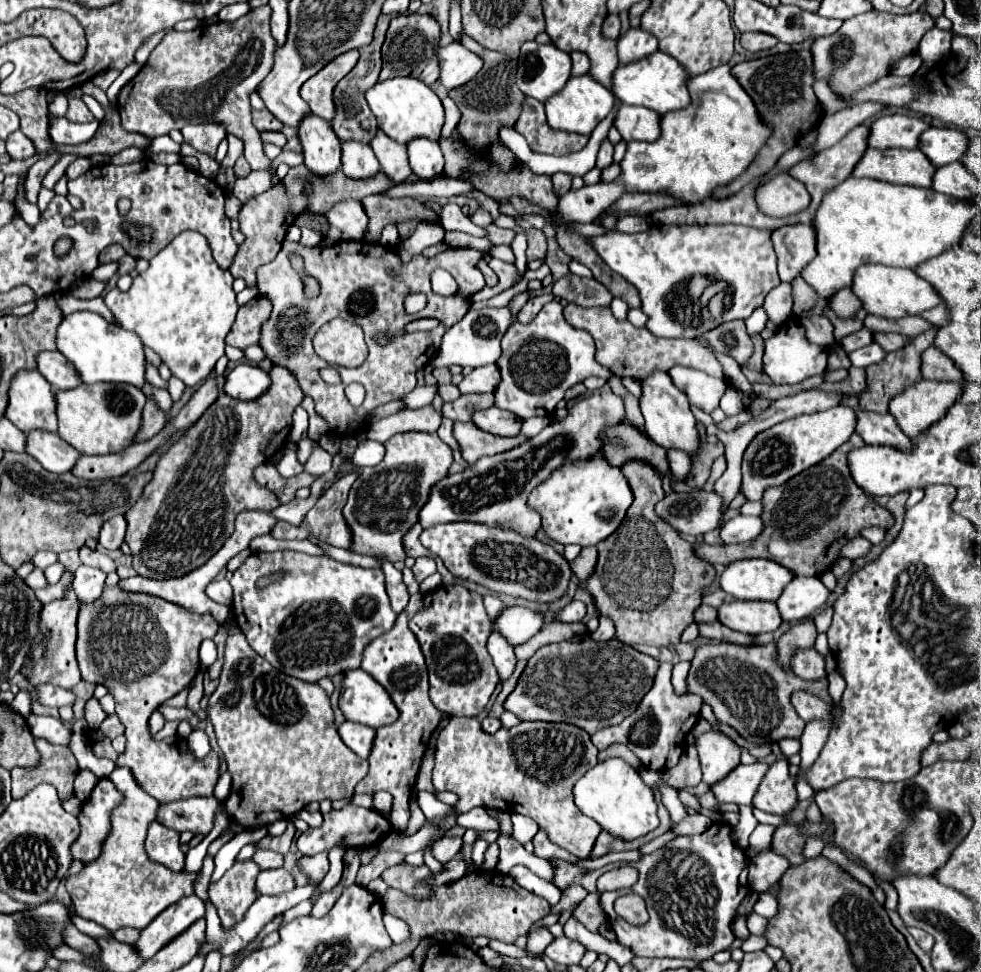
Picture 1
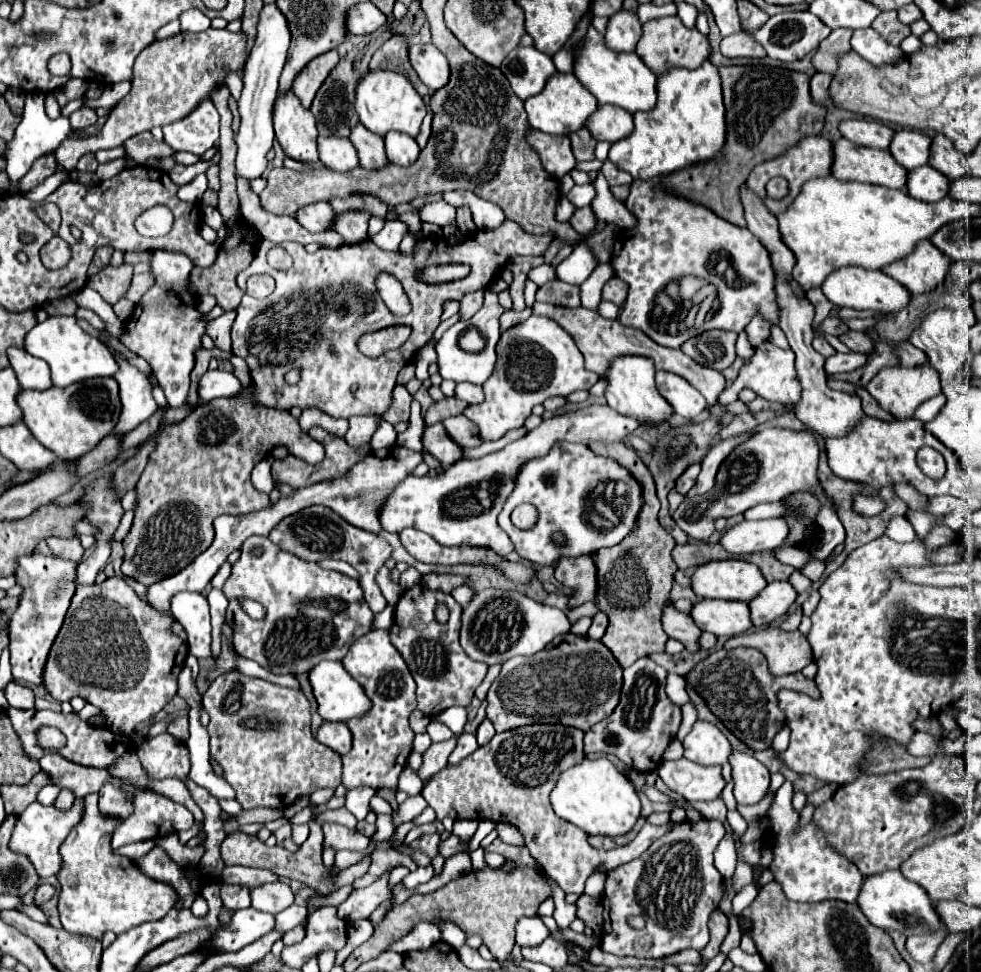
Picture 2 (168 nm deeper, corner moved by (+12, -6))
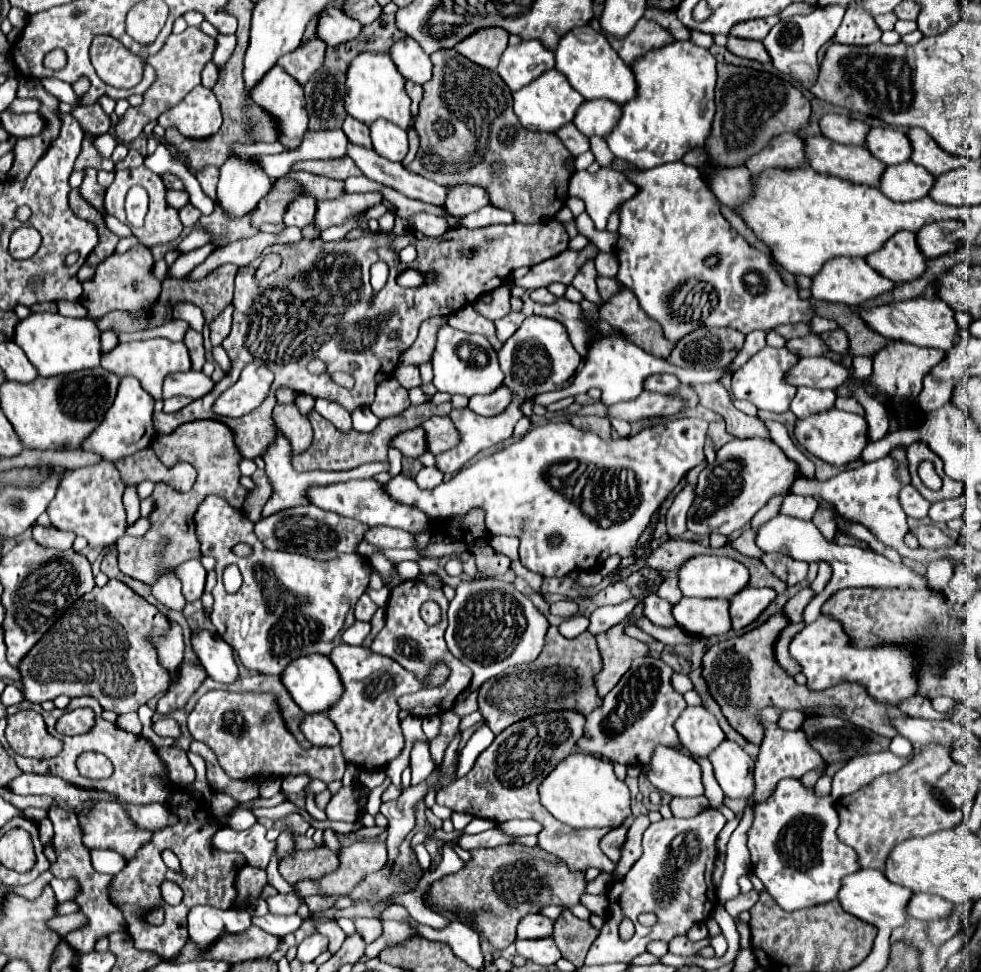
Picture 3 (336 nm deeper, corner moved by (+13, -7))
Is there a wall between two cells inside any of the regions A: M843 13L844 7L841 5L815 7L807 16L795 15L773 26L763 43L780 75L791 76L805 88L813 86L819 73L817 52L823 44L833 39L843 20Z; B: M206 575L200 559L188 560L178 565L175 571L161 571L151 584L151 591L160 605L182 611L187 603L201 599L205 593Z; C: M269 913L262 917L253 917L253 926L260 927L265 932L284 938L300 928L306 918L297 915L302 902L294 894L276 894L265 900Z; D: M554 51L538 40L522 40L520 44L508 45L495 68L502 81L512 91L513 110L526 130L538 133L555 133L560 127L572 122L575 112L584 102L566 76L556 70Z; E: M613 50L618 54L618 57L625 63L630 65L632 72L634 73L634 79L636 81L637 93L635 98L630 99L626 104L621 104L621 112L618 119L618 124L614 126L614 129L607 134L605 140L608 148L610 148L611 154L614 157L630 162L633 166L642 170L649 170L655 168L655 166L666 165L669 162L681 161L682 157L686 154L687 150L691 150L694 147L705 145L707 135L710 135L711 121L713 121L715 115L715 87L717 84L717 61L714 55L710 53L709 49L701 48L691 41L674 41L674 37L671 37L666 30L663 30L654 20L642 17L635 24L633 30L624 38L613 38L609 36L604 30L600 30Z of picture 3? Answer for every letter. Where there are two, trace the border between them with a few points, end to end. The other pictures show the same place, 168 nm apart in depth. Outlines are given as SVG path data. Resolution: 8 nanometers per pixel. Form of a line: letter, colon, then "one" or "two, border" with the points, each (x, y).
A: one
B: two, border (175, 571), (174, 574), (179, 580), (182, 597), (186, 603)
C: two, border (269, 913), (283, 914), (296, 915)
D: two, border (553, 68), (544, 71), (526, 85), (522, 85), (512, 91)
E: two, border (674, 41), (649, 49), (631, 65)

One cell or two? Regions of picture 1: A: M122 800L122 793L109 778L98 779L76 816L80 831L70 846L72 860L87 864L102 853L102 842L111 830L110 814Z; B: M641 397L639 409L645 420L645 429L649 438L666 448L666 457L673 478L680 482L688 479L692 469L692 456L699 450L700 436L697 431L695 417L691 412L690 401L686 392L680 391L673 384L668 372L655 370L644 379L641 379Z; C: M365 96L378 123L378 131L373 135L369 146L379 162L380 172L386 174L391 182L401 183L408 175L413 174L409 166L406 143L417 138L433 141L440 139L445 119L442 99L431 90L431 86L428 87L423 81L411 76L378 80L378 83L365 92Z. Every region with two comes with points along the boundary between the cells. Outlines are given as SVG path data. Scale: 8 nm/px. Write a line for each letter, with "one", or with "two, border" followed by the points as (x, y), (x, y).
A: one
B: two, border (666, 449), (670, 447), (683, 449), (691, 457)
C: two, border (378, 129), (380, 128), (391, 139), (405, 144)

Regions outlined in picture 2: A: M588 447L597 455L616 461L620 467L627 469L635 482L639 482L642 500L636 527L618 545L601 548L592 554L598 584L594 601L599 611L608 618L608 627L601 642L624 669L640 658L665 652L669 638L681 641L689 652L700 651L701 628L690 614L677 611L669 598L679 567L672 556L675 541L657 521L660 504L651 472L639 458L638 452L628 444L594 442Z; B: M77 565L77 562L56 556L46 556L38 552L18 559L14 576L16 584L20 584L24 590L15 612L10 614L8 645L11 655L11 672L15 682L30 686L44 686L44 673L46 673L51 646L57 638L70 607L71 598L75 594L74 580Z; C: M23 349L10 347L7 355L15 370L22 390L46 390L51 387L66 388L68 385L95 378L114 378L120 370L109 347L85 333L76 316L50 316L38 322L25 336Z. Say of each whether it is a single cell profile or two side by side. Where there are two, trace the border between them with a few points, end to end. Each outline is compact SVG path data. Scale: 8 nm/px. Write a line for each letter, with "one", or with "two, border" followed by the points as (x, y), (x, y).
A: two, border (671, 604), (669, 603), (662, 610), (661, 617), (662, 629), (670, 637)
B: one
C: two, border (23, 348), (30, 354), (41, 358), (48, 365), (50, 378), (54, 385)

